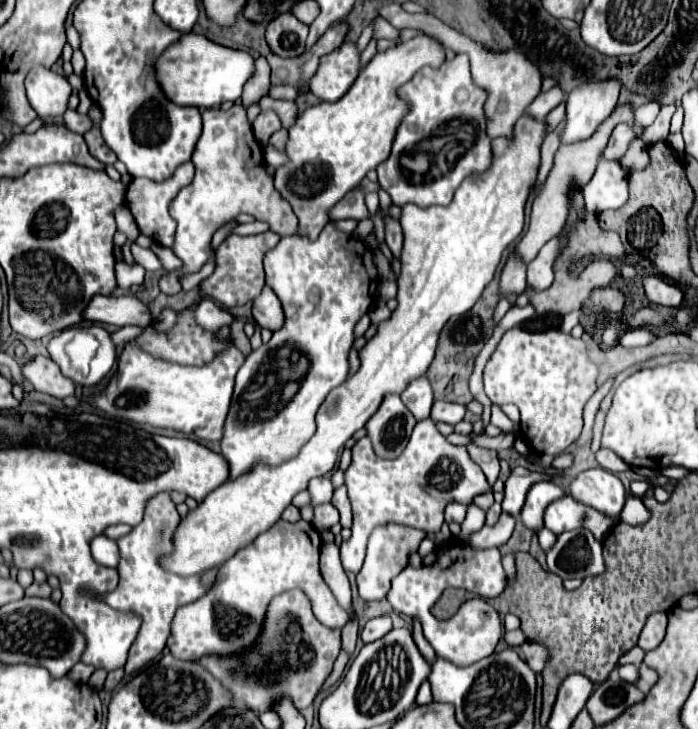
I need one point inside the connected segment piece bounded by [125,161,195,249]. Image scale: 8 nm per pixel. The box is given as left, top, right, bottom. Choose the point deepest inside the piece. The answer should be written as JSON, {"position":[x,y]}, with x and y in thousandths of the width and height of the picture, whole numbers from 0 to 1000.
{"position":[213,276]}

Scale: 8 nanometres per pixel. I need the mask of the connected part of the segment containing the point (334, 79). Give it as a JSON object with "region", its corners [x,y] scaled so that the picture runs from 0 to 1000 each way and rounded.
{"region":[[[494,56],[460,81],[454,100],[443,111],[443,122],[454,136],[480,141],[500,125],[517,95],[517,70],[511,59]]]}

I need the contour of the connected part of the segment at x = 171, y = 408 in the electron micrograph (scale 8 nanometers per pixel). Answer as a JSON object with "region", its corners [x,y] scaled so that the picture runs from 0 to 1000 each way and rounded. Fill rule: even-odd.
{"region":[[[328,446],[314,451],[311,462],[328,476],[314,481],[302,498],[288,503],[225,492],[205,481],[193,468],[182,471],[182,479],[170,490],[168,512],[159,517],[153,531],[133,545],[133,556],[168,575],[251,588],[291,605],[317,605],[337,514],[351,495],[351,487],[331,471],[328,460]]]}

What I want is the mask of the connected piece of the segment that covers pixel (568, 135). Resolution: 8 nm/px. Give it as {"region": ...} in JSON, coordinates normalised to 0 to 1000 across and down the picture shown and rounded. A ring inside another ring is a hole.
{"region":[[[887,111],[838,114],[812,133],[809,174],[804,180],[804,199],[844,191],[850,180],[878,155],[887,133]]]}

